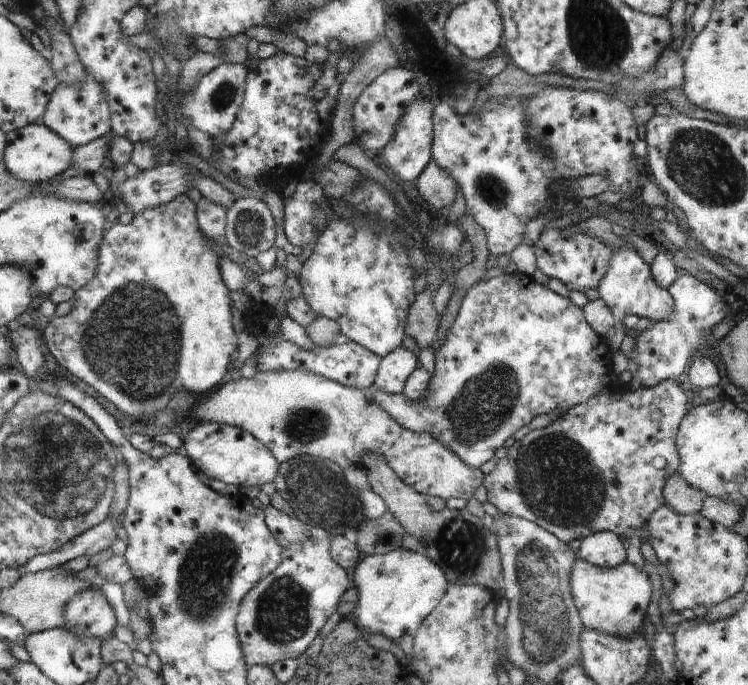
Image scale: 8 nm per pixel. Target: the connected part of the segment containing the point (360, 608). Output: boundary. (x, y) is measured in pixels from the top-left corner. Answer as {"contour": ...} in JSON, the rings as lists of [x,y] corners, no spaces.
{"contour":[[[400,547],[384,555],[365,555],[351,571],[352,584],[358,589],[358,606],[353,610],[359,630],[382,634],[401,647],[410,660],[413,640],[449,588],[445,571],[425,553]]]}

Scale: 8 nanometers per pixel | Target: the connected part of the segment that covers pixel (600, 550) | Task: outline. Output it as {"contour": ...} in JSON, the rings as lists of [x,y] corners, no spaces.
{"contour":[[[598,531],[582,539],[578,556],[601,568],[620,567],[627,562],[626,548],[617,533]]]}

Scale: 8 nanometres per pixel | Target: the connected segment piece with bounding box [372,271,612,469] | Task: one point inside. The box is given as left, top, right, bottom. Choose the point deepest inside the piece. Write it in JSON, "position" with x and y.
{"position":[516,350]}

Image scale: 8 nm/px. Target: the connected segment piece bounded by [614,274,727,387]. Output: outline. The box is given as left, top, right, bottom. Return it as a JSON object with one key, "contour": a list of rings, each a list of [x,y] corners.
{"contour":[[[691,274],[679,275],[669,286],[673,297],[673,315],[665,321],[654,321],[654,324],[641,332],[636,338],[636,360],[628,360],[624,354],[614,353],[615,374],[628,370],[634,378],[640,380],[642,387],[656,386],[665,380],[676,380],[687,370],[692,362],[690,354],[702,354],[704,346],[708,346],[708,336],[712,328],[726,316],[724,300],[714,294],[704,282]]]}

